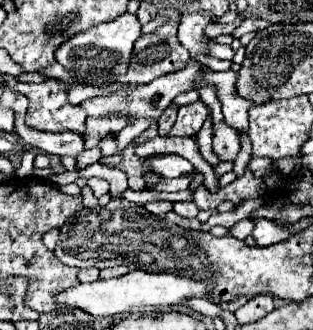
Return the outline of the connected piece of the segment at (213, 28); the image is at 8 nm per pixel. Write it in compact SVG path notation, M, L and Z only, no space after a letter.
M238 16L237 19L232 24L223 24L223 23L209 23L205 29L204 33L208 38L215 38L220 34L231 34L233 30L238 27L243 20L242 16Z

